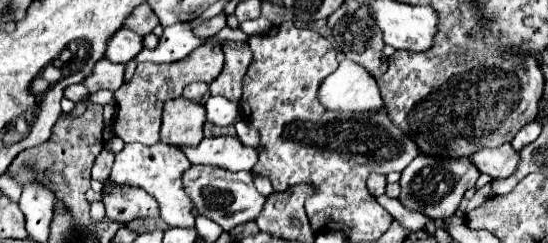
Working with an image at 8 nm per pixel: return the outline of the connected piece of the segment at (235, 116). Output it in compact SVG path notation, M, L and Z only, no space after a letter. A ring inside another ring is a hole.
M209 97L205 109L207 121L215 125L235 125L241 119L241 107L225 97Z

